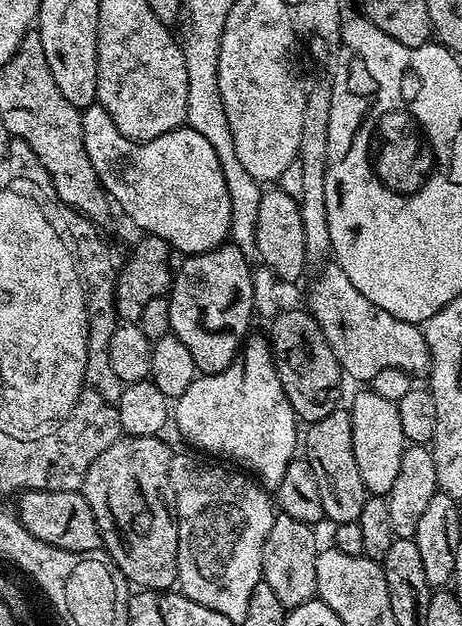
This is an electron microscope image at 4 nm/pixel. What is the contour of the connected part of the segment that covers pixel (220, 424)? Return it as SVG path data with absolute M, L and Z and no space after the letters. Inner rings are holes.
M255 333L245 340L239 354L232 360L230 367L226 367L226 371L197 376L196 381L190 383L190 387L186 387L186 391L180 397L175 398L174 425L176 421L177 431L190 444L197 445L192 447L197 450L205 449L200 451L243 467L250 471L251 476L265 490L275 491L278 483L282 483L282 475L286 475L286 467L290 467L298 453L298 418L294 407L290 407L290 399L286 399L282 391L269 338L265 334L263 337L262 334Z

